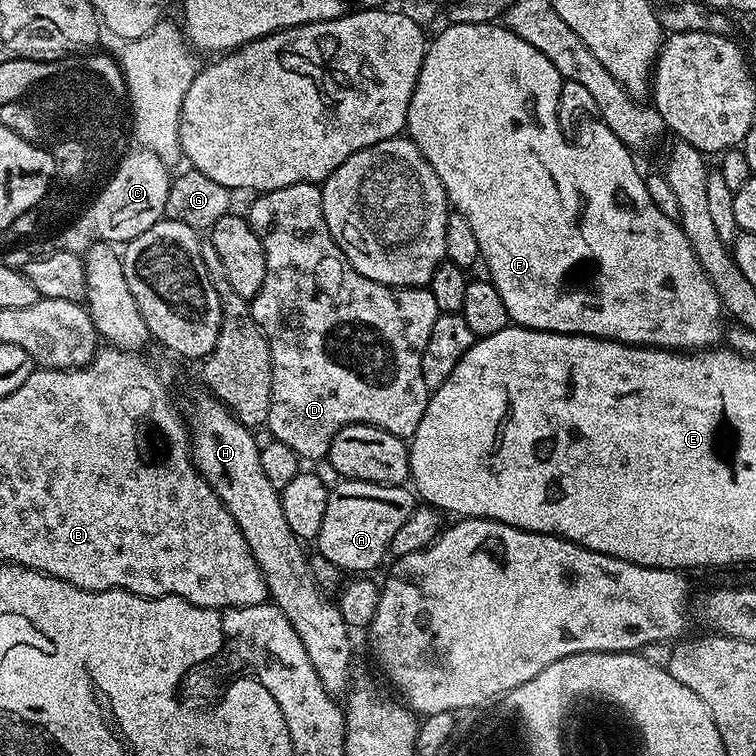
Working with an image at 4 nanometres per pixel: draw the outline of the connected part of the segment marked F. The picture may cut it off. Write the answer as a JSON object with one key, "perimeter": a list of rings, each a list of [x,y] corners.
{"perimeter":[[[449,23],[447,27],[448,28],[442,29],[433,40],[431,37],[430,43],[425,47],[422,70],[418,74],[418,82],[414,86],[414,94],[410,98],[410,106],[408,107],[406,136],[407,139],[415,142],[418,146],[418,150],[422,150],[422,154],[426,158],[426,162],[430,162],[434,174],[438,174],[438,178],[444,187],[444,193],[448,195],[448,203],[451,211],[462,214],[462,218],[466,218],[466,222],[470,222],[470,227],[472,227],[474,235],[478,238],[478,250],[480,251],[480,259],[483,267],[488,267],[488,272],[486,272],[487,279],[491,280],[493,286],[498,290],[498,294],[502,294],[502,302],[505,304],[506,310],[508,311],[509,321],[511,321],[513,325],[521,328],[533,328],[539,332],[561,332],[562,334],[570,334],[571,336],[597,336],[600,340],[616,340],[620,344],[643,346],[645,348],[708,350],[713,346],[719,345],[721,343],[720,316],[722,317],[722,305],[718,298],[718,294],[714,290],[710,278],[702,270],[702,266],[698,262],[698,258],[694,254],[694,250],[690,246],[686,234],[680,229],[679,223],[670,218],[666,218],[666,214],[662,214],[662,210],[658,210],[658,206],[654,206],[654,198],[650,198],[650,190],[648,189],[648,181],[645,173],[642,174],[636,169],[637,157],[634,155],[632,149],[627,148],[609,128],[603,126],[597,127],[596,137],[594,137],[589,144],[572,144],[576,142],[573,142],[569,137],[564,136],[562,130],[558,126],[558,94],[560,93],[560,86],[562,83],[560,71],[556,69],[554,62],[550,58],[546,58],[546,54],[542,54],[542,50],[538,50],[534,46],[530,46],[530,42],[518,38],[518,34],[514,34],[509,28],[505,28],[503,23]]]}

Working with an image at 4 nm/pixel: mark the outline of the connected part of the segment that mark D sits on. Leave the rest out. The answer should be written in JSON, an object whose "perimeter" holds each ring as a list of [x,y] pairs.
{"perimeter":[[[317,185],[286,186],[282,190],[257,195],[253,200],[256,201],[249,206],[248,212],[246,211],[246,218],[258,234],[262,250],[266,250],[266,282],[262,282],[262,290],[258,290],[258,294],[250,303],[254,318],[266,334],[270,346],[272,401],[266,428],[267,431],[272,431],[271,439],[290,446],[290,450],[294,450],[294,454],[298,454],[301,461],[317,462],[327,457],[328,444],[335,432],[342,430],[348,424],[372,424],[375,428],[381,428],[395,436],[411,438],[414,430],[418,430],[418,422],[426,410],[430,395],[426,382],[422,382],[422,350],[426,350],[426,342],[430,342],[430,330],[434,330],[434,322],[441,314],[438,302],[434,302],[434,294],[429,292],[427,287],[397,288],[393,291],[385,284],[379,284],[358,274],[358,270],[350,266],[346,254],[342,254],[338,242],[334,242],[330,226],[326,226],[326,218],[322,214],[322,194]]]}

